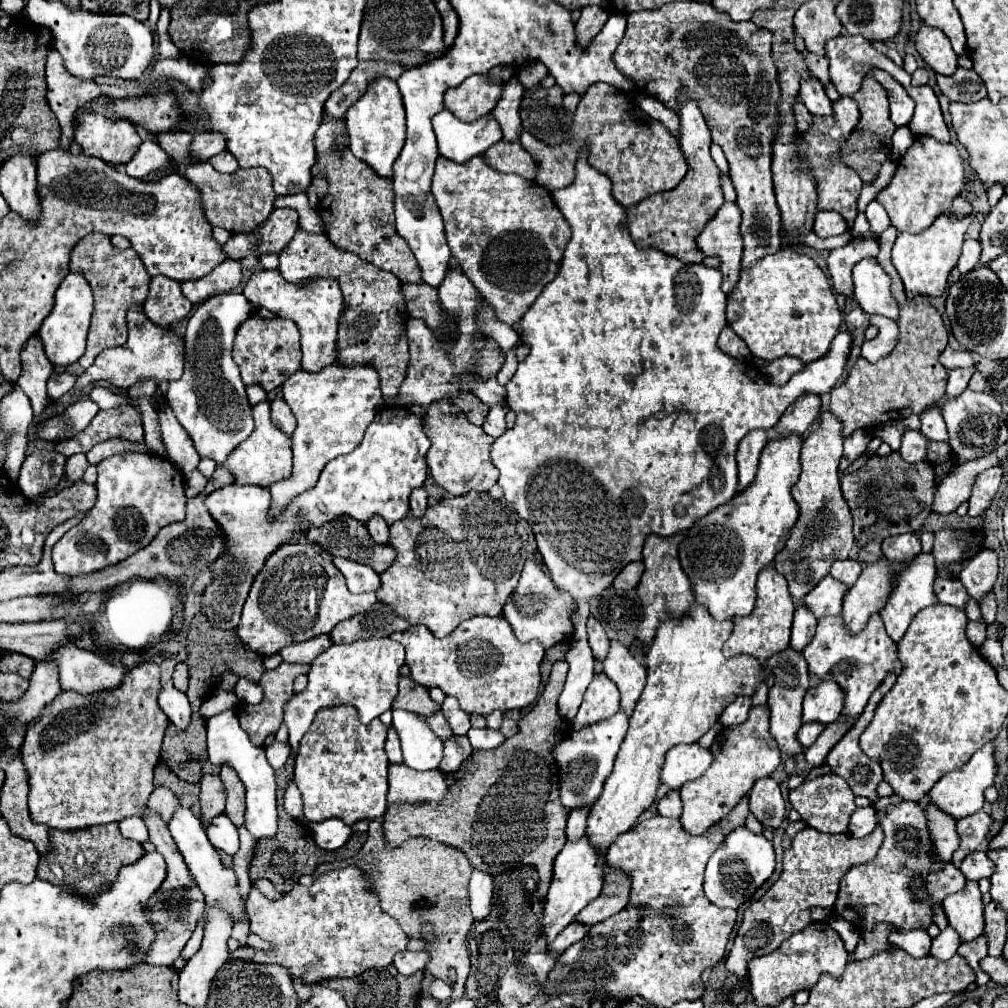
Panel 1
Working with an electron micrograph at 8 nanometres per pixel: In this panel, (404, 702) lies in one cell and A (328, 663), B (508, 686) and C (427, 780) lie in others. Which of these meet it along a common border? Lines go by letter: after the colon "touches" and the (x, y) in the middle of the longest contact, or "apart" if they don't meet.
A: touches (396, 692)
B: touches (418, 683)
C: apart

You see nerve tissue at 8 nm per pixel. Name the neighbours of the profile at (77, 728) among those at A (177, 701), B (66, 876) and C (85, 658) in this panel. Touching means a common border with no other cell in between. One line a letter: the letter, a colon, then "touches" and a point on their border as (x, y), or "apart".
A: touches (160, 706)
B: touches (84, 827)
C: touches (98, 692)

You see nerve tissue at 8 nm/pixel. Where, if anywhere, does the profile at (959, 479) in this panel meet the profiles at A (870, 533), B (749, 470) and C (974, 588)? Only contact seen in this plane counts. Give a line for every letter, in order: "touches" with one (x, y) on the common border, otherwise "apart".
A: touches (932, 501)
B: apart
C: apart

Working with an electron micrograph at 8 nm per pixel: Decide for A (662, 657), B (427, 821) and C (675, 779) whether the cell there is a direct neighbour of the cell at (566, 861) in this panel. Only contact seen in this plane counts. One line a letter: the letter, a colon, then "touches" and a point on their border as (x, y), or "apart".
A: touches (593, 847)
B: touches (552, 871)
C: apart

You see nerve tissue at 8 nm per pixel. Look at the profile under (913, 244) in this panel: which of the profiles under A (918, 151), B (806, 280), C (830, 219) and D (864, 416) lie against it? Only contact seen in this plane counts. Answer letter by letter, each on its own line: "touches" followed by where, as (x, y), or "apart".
A: touches (934, 218)
B: apart
C: apart
D: touches (900, 276)

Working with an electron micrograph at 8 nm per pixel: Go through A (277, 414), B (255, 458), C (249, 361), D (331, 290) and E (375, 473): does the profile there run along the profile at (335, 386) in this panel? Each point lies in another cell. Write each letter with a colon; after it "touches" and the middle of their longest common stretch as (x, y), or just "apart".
A: touches (292, 413)
B: touches (292, 464)
C: touches (290, 375)
D: touches (318, 371)
E: touches (321, 471)

